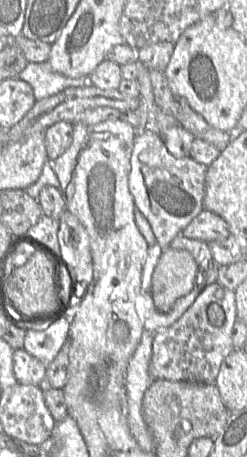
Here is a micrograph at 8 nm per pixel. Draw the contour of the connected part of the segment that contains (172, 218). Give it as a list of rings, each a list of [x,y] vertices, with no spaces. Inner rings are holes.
[[[146,128],[135,137],[128,175],[129,191],[136,208],[148,220],[156,242],[163,249],[204,210],[207,167],[191,157],[174,157],[153,128]]]

